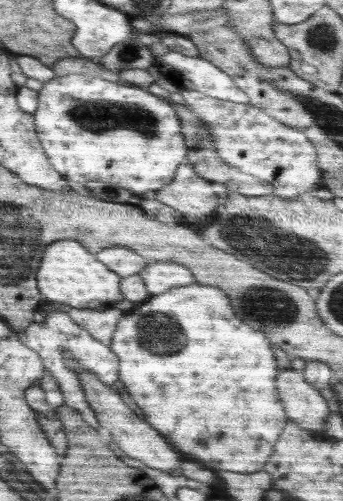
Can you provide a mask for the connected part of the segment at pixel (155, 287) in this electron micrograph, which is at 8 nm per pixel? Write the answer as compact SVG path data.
M148 261L148 265L137 274L144 280L148 293L152 295L196 283L193 273L185 265L167 261Z

